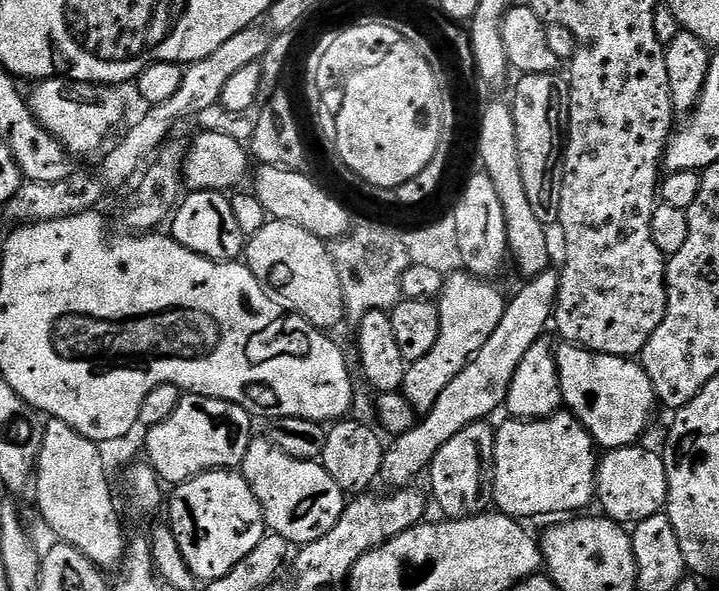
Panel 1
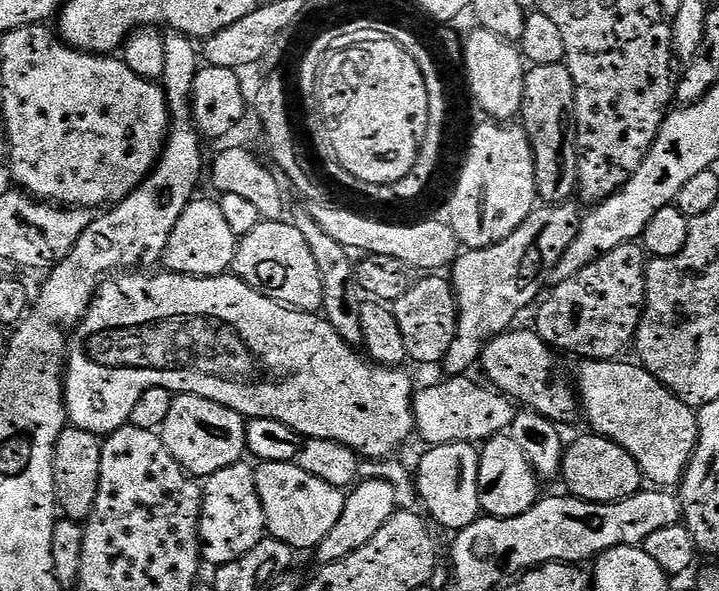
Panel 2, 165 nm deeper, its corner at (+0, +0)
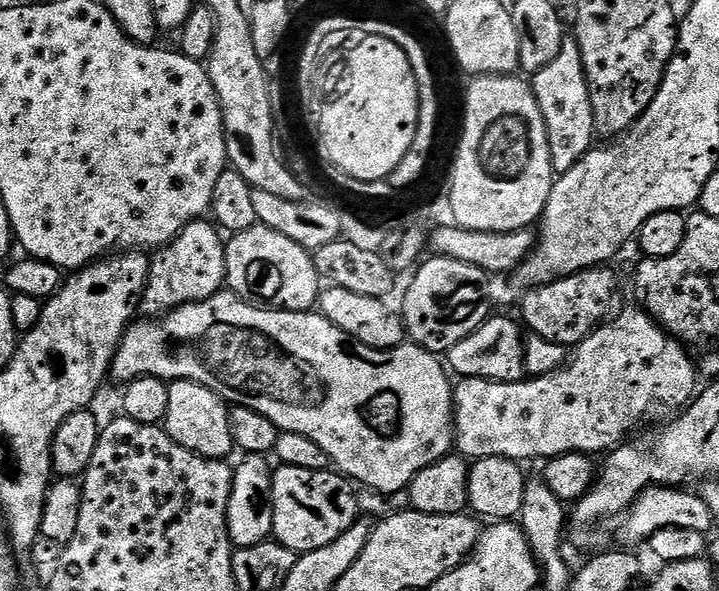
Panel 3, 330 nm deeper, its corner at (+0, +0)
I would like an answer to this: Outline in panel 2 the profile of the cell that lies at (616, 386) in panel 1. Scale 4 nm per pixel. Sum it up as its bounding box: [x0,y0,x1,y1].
[479,330,578,426]

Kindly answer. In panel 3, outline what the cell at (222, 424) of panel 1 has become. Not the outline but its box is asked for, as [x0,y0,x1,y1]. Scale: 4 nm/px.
[162,380,234,460]

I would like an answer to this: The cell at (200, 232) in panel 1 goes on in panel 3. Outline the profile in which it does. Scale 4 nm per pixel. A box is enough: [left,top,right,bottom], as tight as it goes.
[139,218,226,318]

